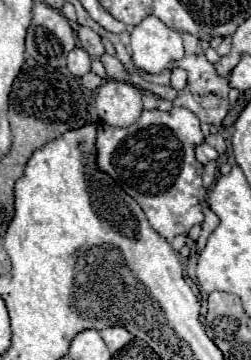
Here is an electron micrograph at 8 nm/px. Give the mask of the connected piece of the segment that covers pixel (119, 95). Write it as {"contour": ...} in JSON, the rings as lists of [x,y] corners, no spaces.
{"contour":[[[109,80],[107,84],[99,86],[95,108],[105,124],[127,128],[141,116],[141,90],[129,82]]]}

